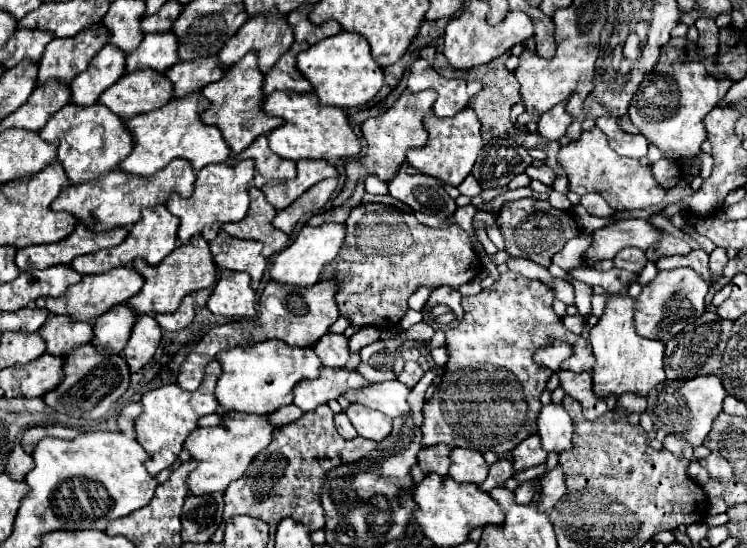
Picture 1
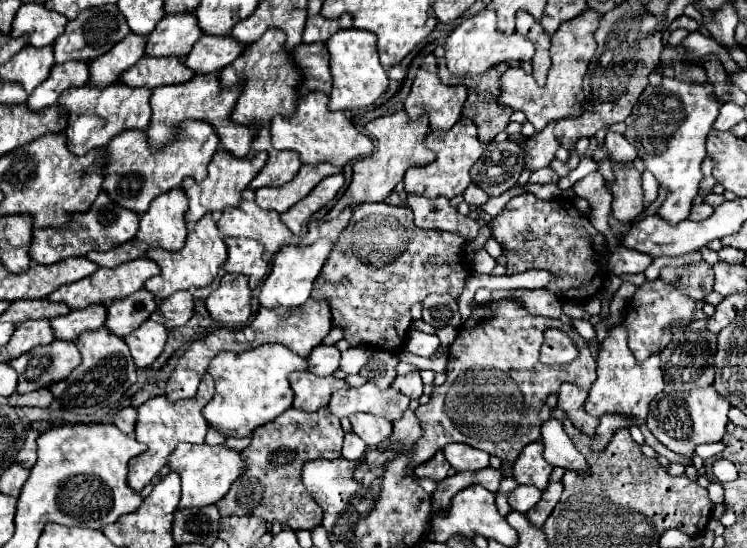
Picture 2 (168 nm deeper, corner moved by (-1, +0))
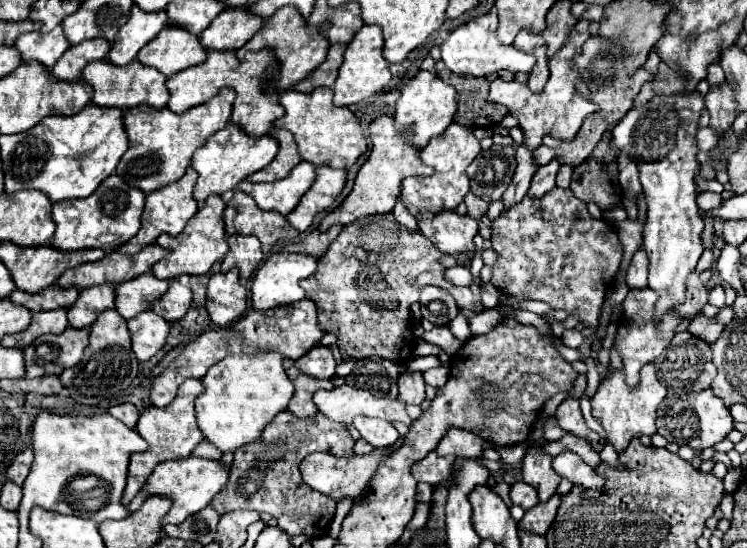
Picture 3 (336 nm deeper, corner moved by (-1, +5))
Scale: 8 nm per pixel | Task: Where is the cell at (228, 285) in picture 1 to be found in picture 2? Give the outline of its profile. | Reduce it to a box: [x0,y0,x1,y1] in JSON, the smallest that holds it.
[205,274,251,326]

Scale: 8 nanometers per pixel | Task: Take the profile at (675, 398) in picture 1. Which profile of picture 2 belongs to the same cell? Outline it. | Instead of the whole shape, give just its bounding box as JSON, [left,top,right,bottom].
[647,386,731,456]

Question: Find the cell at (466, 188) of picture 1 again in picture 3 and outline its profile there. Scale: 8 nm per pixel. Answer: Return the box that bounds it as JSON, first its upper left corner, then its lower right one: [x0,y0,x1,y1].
[465,193,489,221]

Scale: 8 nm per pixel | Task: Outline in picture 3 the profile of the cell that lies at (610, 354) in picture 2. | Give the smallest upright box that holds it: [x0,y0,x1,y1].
[591,363,667,453]

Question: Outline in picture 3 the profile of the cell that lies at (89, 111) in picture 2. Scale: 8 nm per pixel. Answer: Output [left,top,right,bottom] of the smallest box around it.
[83,59,169,111]

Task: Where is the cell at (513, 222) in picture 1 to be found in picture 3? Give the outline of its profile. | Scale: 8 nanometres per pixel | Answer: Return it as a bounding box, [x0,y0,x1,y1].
[491,187,623,331]

